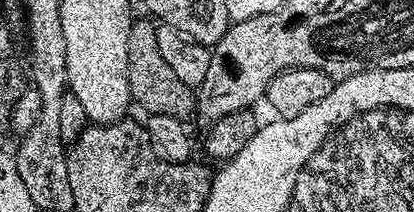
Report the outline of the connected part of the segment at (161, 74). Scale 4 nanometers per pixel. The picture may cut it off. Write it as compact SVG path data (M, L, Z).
M133 19L130 38L126 41L132 104L135 107L145 108L145 113L154 116L166 114L181 118L188 118L188 115L191 117L196 111L196 93L191 87L178 80L174 71L170 70L169 63L160 55L156 37L157 25L151 19L148 20Z

